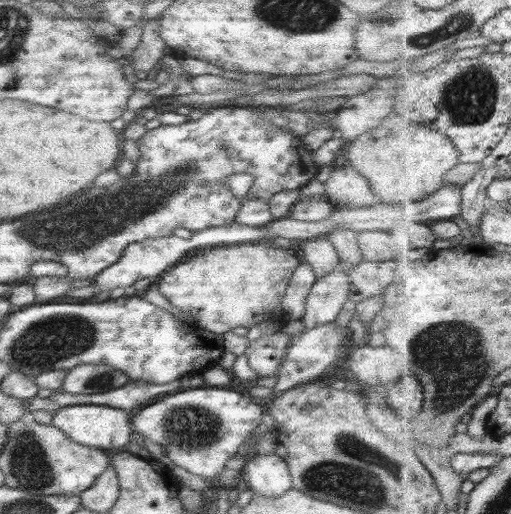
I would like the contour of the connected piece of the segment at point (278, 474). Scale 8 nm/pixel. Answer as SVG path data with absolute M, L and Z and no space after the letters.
M254 453L242 471L247 489L254 495L278 497L291 488L286 462L274 453Z

